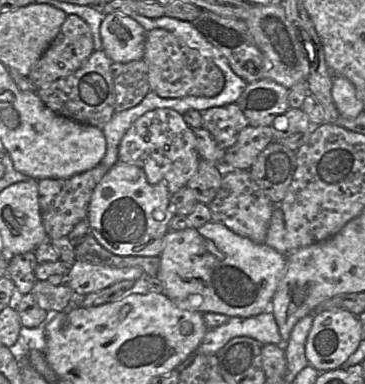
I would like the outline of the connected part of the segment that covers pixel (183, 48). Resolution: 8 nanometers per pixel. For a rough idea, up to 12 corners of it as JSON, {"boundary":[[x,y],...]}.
{"boundary":[[166,29],[142,59],[162,98],[214,97],[221,69]]}

